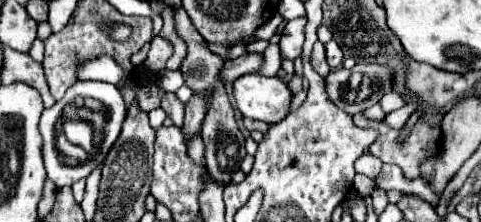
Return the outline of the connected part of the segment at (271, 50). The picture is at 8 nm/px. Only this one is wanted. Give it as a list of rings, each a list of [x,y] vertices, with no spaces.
[[[269,44],[267,50],[263,52],[263,64],[261,64],[261,68],[257,70],[257,74],[261,74],[261,76],[277,76],[279,68],[281,68],[279,58],[281,58],[279,46],[277,46],[277,44]]]

